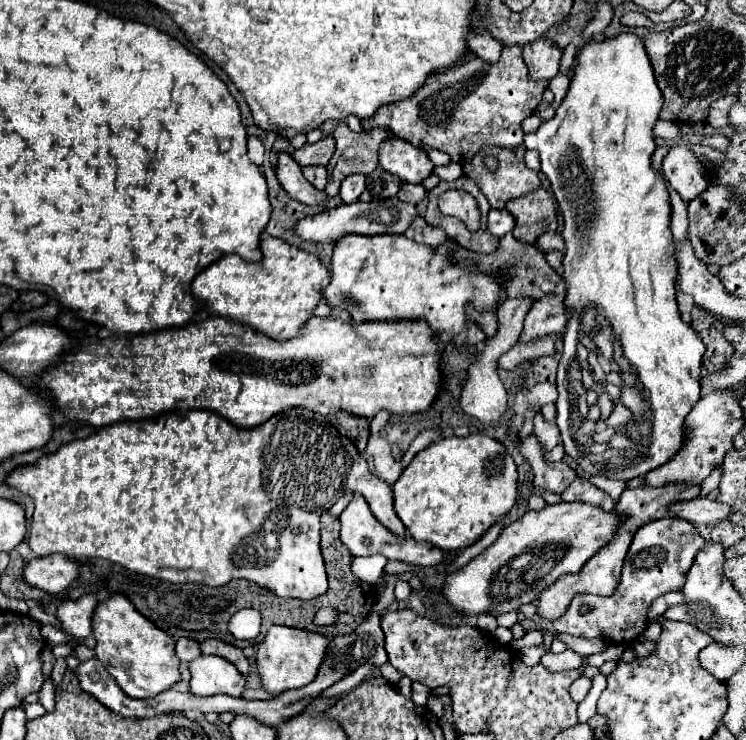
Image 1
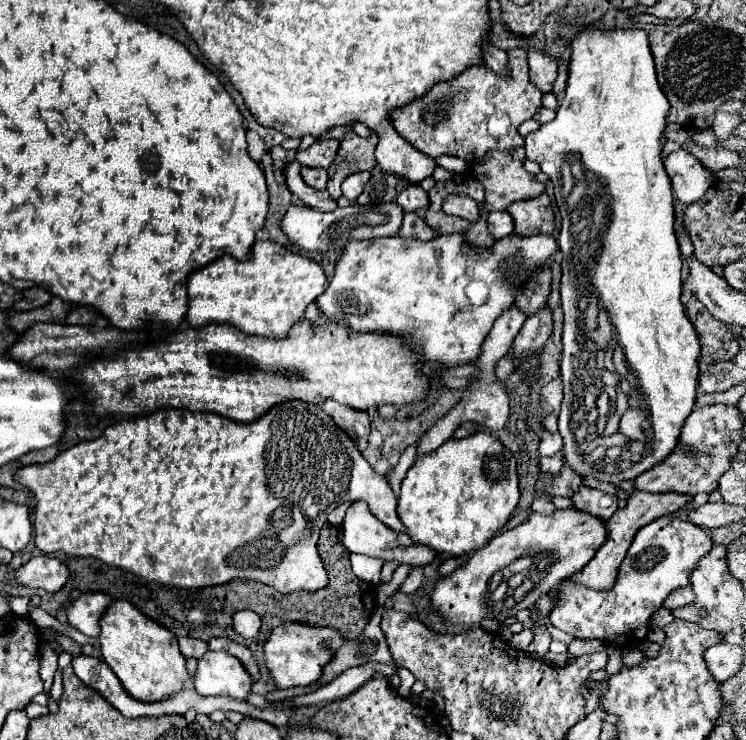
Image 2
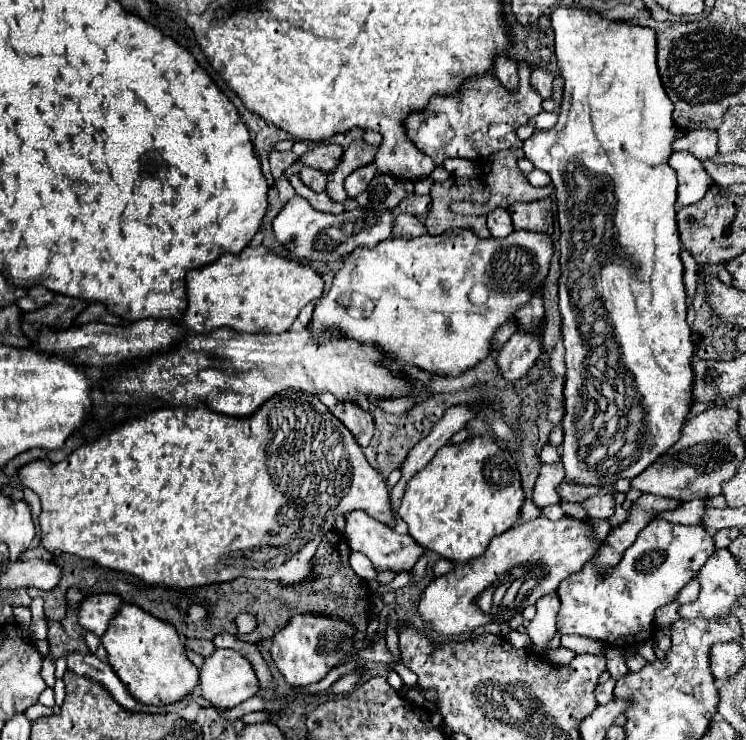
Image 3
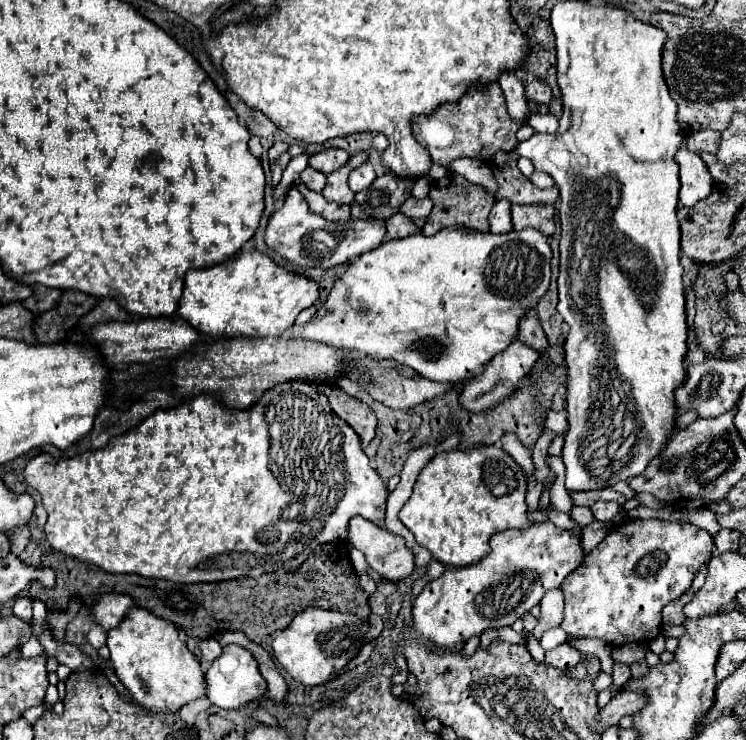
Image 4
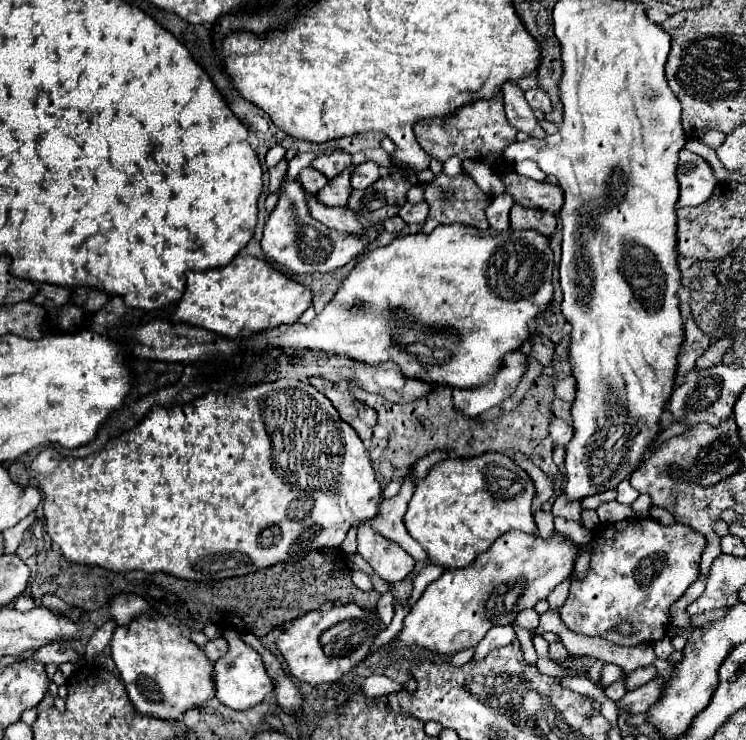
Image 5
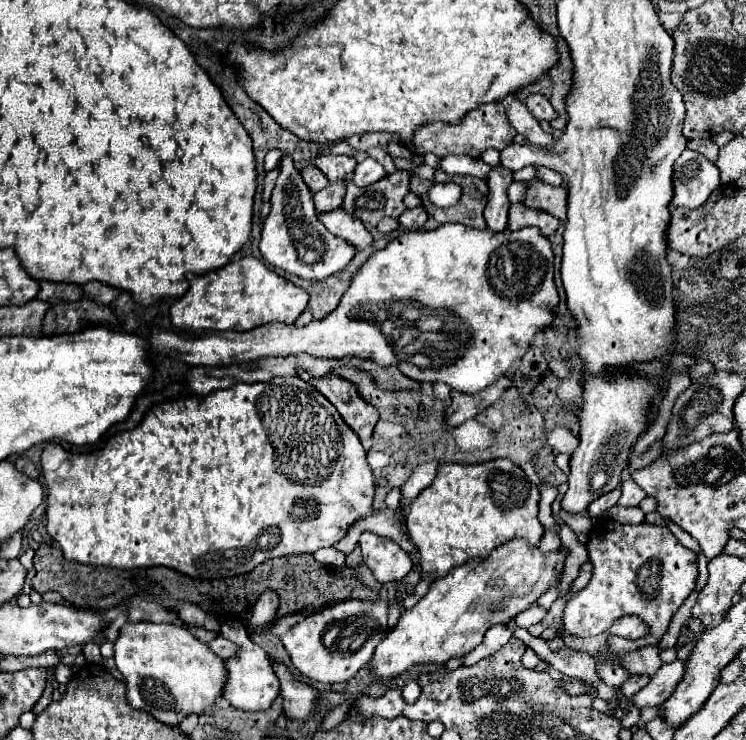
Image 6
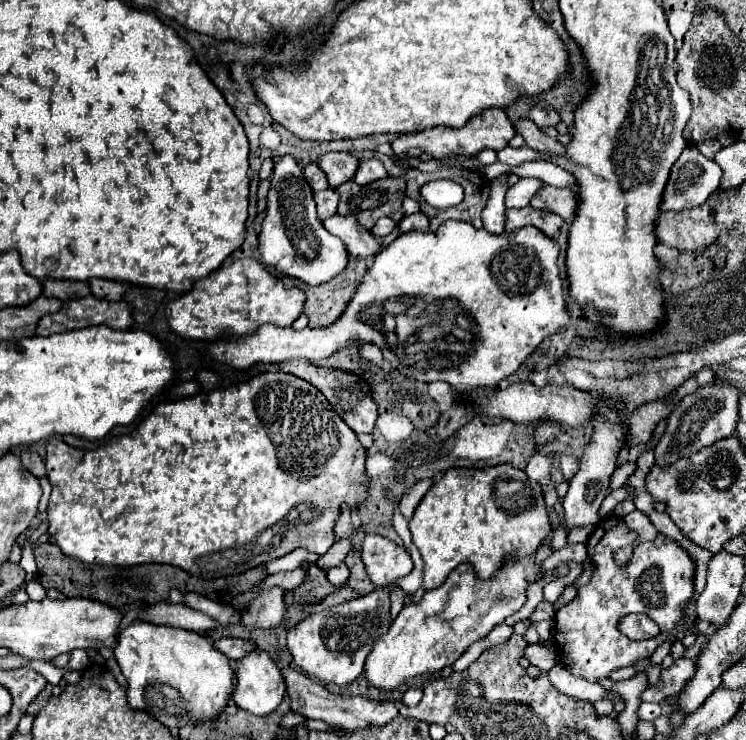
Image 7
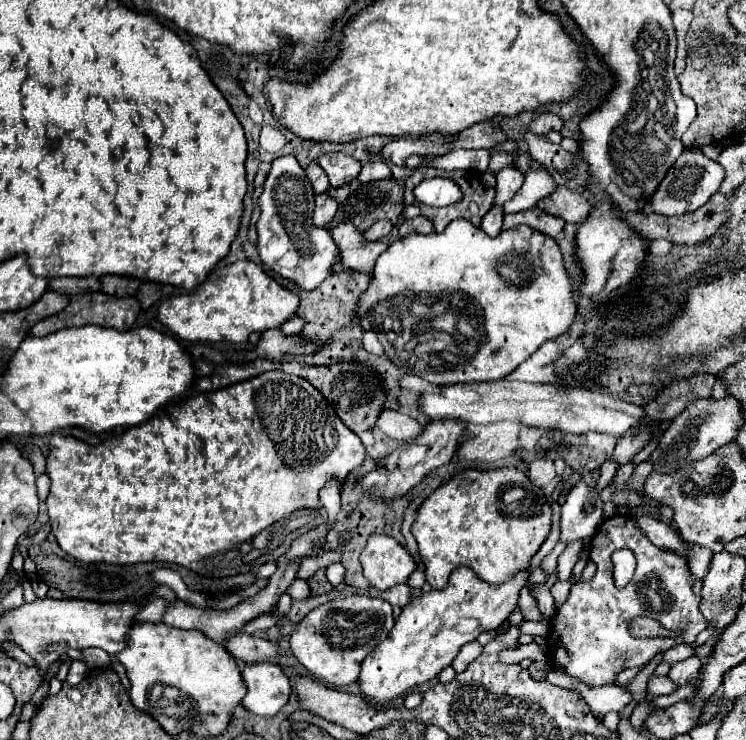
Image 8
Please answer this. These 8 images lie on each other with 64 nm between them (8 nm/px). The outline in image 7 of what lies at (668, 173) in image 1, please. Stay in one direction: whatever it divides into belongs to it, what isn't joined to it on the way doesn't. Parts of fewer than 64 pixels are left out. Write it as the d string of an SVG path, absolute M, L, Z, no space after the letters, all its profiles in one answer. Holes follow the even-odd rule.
M686 146L670 170L670 178L664 188L660 210L662 212L670 212L670 210L680 212L684 208L702 206L708 200L708 196L720 186L720 178L722 178L722 168L714 160L700 154L700 150L696 146Z

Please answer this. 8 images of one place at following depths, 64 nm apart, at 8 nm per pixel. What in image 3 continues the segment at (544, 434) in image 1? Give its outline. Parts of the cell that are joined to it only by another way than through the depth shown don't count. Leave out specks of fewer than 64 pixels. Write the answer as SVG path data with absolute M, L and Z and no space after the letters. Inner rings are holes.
M546 444L546 446L542 448L542 452L540 452L540 460L542 460L544 464L560 464L560 454L558 454L558 450L556 450L554 446Z

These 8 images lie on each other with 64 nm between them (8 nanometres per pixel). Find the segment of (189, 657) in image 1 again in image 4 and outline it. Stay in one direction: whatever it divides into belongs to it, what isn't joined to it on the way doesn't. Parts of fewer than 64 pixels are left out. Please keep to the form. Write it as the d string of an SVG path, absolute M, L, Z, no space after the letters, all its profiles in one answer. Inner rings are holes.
M208 638L208 640L202 640L200 642L200 652L202 652L202 660L206 660L206 662L212 662L212 660L216 660L218 656L220 656L220 652L222 652L222 644L216 640L216 638Z

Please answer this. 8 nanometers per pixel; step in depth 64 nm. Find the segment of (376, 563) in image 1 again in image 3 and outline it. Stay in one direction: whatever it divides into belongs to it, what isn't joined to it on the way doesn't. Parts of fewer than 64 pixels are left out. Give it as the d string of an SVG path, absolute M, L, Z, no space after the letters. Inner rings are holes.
M352 552L350 554L350 566L364 580L374 580L374 576L376 576L376 570L374 570L372 562L362 552Z

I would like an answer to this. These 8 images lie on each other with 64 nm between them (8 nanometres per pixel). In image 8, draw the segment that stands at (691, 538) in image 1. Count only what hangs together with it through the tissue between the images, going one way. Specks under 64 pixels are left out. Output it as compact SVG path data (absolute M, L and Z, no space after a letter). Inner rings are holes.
M616 514L602 522L598 534L592 538L590 560L598 566L592 580L578 580L550 620L550 634L546 636L548 648L552 650L552 662L562 668L568 676L584 682L590 688L616 684L616 676L626 668L642 668L656 654L666 652L678 644L694 644L696 636L708 628L708 622L700 614L702 582L692 576L688 562L674 554L656 548L630 516ZM628 548L634 552L638 566L634 580L618 590L612 578L612 554L614 550ZM638 616L652 616L668 632L684 630L684 636L654 636L636 638L630 632L630 624Z

